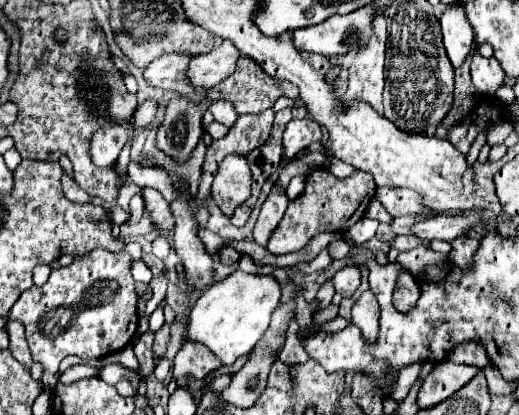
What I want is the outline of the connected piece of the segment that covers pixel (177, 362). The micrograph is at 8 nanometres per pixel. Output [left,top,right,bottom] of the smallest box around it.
[172,345,218,379]

